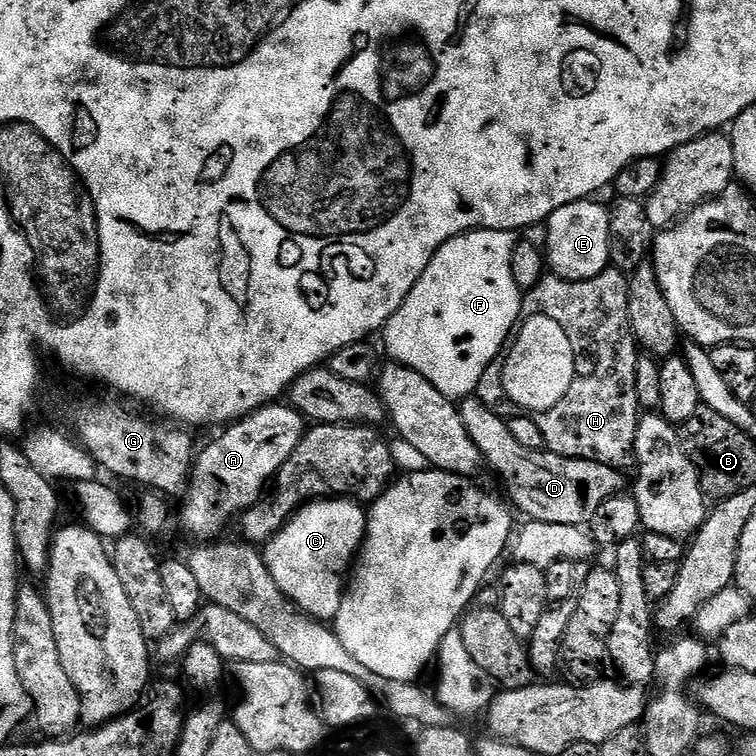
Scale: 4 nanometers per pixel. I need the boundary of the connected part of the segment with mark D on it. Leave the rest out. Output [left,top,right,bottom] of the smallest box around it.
[459,398,624,526]

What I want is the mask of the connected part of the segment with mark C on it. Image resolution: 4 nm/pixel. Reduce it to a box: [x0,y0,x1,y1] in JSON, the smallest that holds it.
[262,498,368,622]

